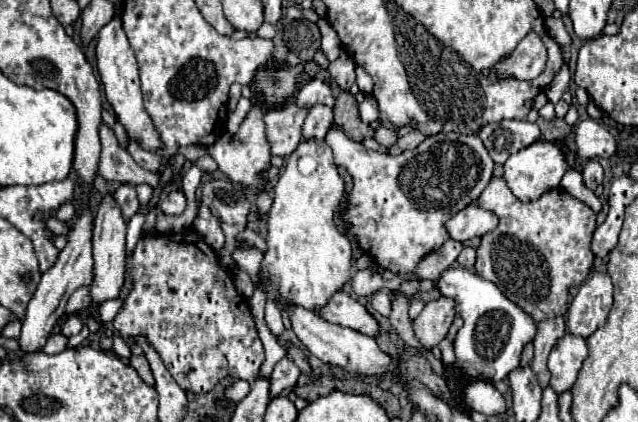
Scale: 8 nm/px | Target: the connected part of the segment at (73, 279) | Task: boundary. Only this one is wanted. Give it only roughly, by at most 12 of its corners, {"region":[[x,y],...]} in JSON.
{"region":[[80,212],[28,302],[18,338],[40,352],[70,294],[92,282],[92,214]]}

